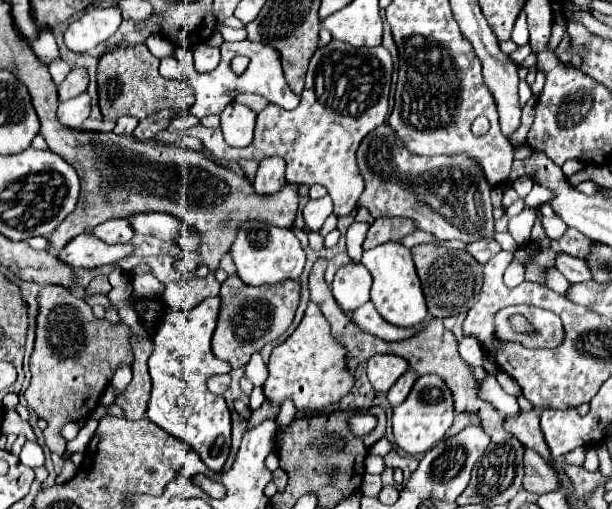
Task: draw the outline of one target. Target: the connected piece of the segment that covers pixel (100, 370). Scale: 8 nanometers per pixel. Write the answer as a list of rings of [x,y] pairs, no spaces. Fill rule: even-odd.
[[[59,285],[41,287],[35,329],[35,347],[31,353],[31,383],[25,391],[29,407],[49,425],[43,431],[45,445],[51,453],[65,453],[65,439],[59,435],[63,423],[85,419],[97,405],[99,397],[113,379],[119,363],[131,363],[133,351],[129,345],[131,329],[125,323],[111,325],[95,319],[91,307]]]

